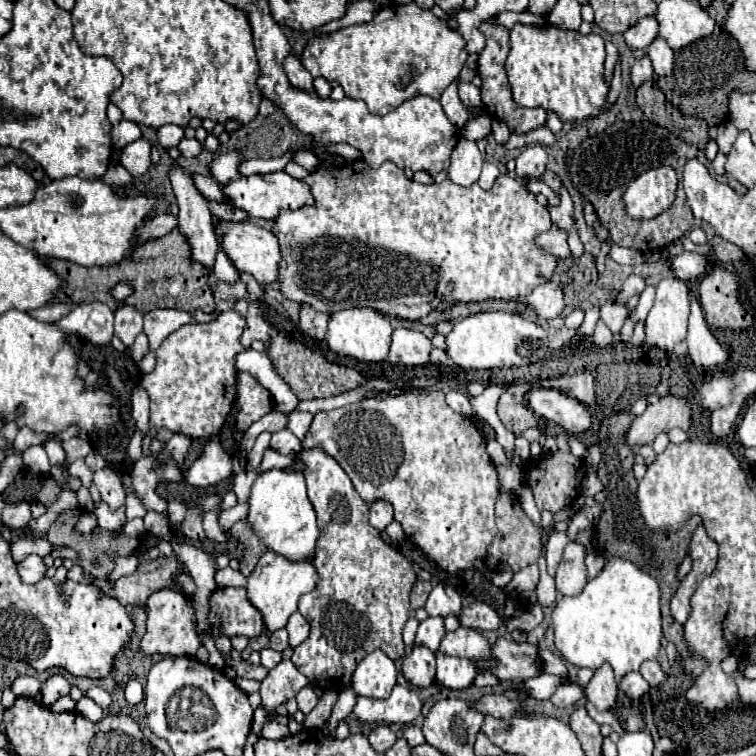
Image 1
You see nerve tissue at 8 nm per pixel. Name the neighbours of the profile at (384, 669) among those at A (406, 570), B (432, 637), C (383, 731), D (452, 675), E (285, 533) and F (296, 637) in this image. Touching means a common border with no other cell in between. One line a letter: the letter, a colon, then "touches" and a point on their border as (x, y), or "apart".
A: touches (366, 655)
B: apart
C: apart
D: apart
E: apart
F: apart

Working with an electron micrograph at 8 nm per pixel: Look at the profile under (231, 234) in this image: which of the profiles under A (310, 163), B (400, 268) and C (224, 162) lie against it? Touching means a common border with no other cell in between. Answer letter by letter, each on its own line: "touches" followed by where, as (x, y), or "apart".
A: apart
B: touches (280, 252)
C: apart

